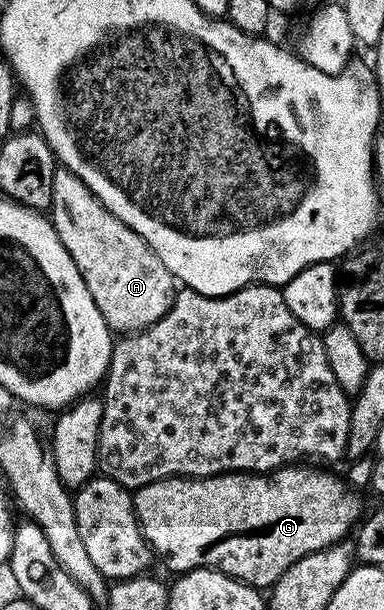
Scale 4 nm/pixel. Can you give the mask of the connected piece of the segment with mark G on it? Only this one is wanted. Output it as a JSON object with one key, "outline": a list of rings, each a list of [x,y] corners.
{"outline":[[[310,464],[284,465],[283,468],[274,469],[271,473],[222,473],[216,477],[166,477],[134,490],[135,515],[145,539],[151,544],[152,554],[158,560],[160,557],[172,569],[172,574],[182,575],[191,569],[216,569],[219,573],[244,581],[246,585],[254,585],[260,591],[267,591],[277,579],[281,579],[281,575],[285,575],[285,571],[289,571],[289,567],[293,567],[293,563],[297,563],[297,559],[328,549],[331,545],[338,545],[348,536],[347,532],[351,528],[352,532],[360,524],[365,513],[365,508],[363,509],[362,503],[359,502],[360,494],[342,476],[339,478],[337,474],[326,473],[323,469],[310,469],[307,465]]]}

